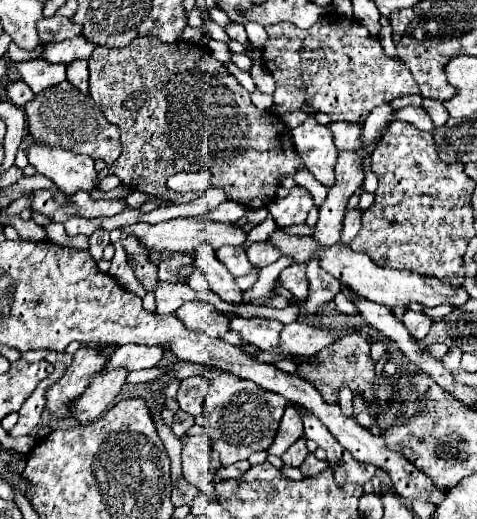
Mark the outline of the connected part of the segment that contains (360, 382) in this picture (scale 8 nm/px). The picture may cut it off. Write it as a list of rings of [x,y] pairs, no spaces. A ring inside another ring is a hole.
[[[360,333],[340,337],[332,345],[324,347],[324,351],[316,353],[316,367],[308,367],[304,363],[304,367],[298,367],[296,375],[300,375],[302,379],[308,379],[322,393],[322,397],[330,403],[338,403],[336,395],[338,395],[340,387],[350,387],[352,391],[360,391],[360,395],[366,401],[378,399],[378,413],[386,401],[398,399],[398,395],[392,389],[390,379],[374,373],[374,365],[372,365],[372,357],[370,357],[370,341],[368,341],[368,337],[364,337]]]

